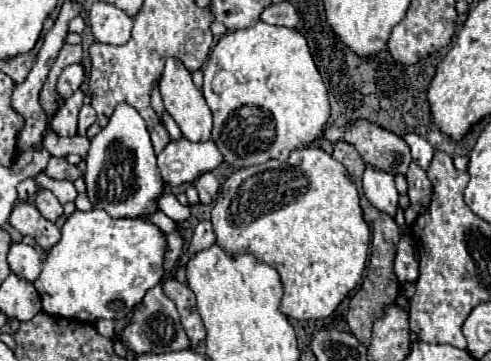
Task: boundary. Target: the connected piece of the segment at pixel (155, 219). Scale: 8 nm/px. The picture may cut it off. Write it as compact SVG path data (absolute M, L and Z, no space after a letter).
M156 211L150 219L152 219L152 223L156 223L156 227L158 227L162 233L170 233L170 231L176 229L176 223L174 223L172 219L168 219L162 211Z

